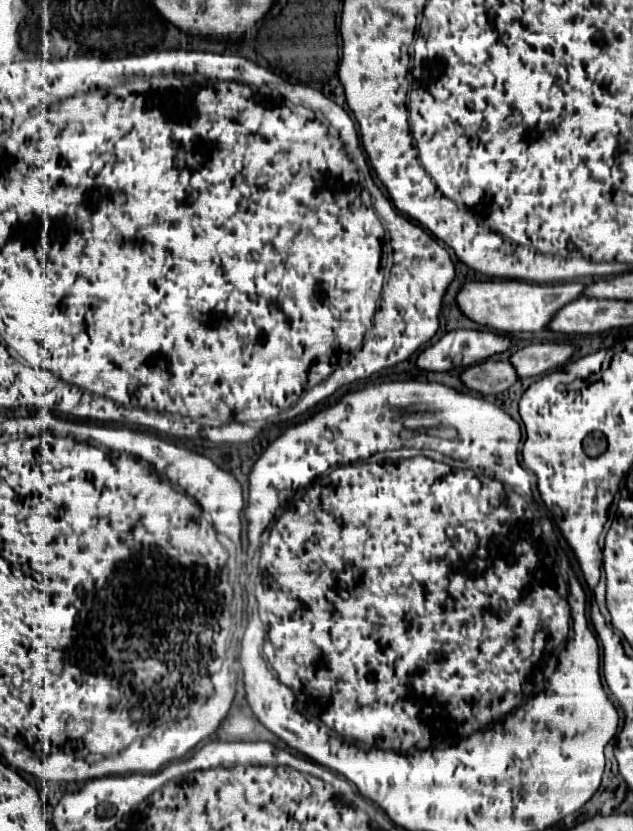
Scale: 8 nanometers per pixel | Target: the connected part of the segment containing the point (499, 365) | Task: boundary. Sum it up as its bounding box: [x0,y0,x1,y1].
[461,360,519,394]

